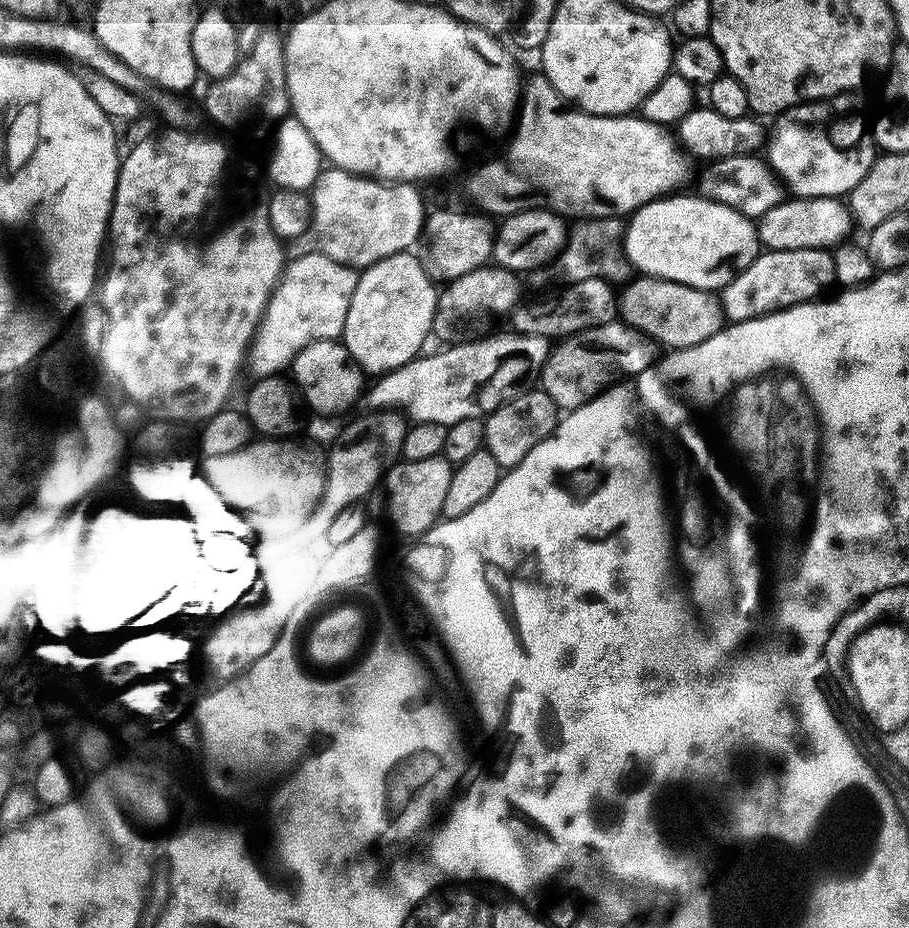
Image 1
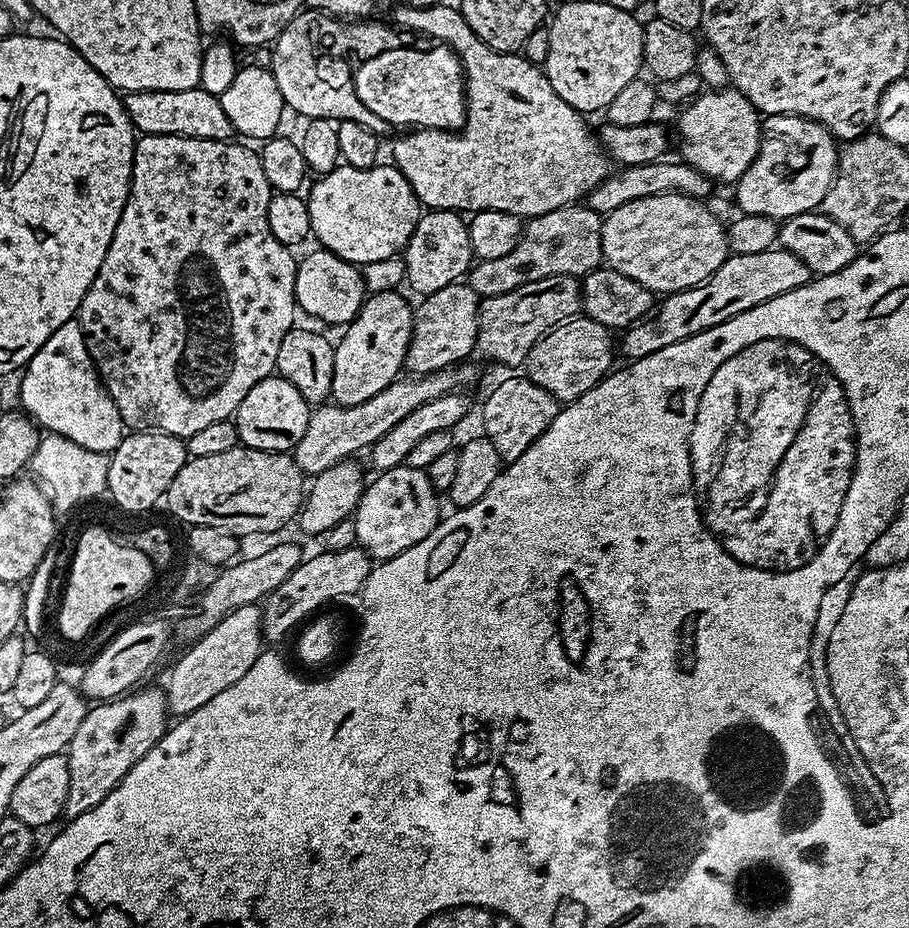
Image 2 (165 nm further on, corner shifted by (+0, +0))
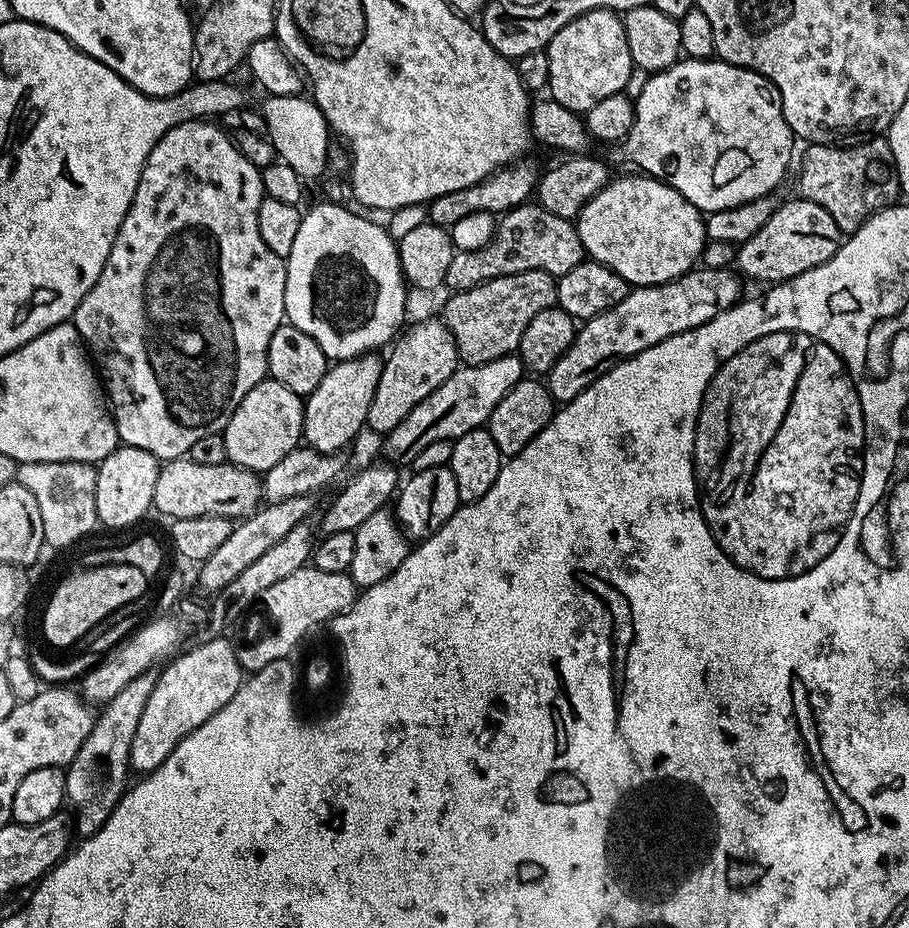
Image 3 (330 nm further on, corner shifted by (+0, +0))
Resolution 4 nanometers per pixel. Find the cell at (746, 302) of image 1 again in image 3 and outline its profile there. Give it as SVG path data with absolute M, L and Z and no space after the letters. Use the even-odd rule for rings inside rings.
M697 266L665 284L633 287L618 306L610 306L610 310L599 312L577 327L570 346L546 373L548 393L556 402L573 400L583 388L591 386L621 360L628 360L674 334L710 322L727 308L740 303L740 283L741 277L732 268Z

